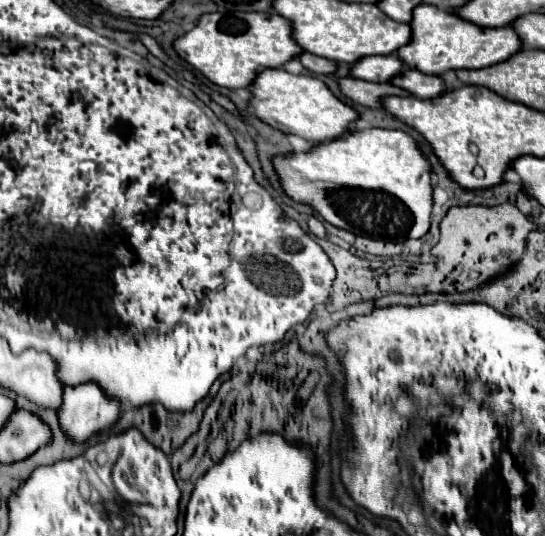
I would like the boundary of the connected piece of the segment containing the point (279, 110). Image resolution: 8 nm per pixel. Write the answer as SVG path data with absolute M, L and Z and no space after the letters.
M264 69L252 83L252 93L254 97L250 99L250 107L256 111L258 119L274 129L300 135L314 143L344 137L350 133L350 123L358 119L358 113L350 105L340 101L322 79L312 75L292 75L284 69Z

